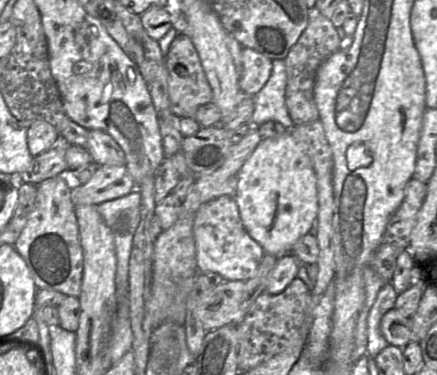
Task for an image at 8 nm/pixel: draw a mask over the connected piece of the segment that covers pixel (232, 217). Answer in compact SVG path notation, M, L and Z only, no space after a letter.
M223 195L204 203L197 211L193 235L199 272L213 272L225 281L252 278L265 254L262 246L245 230L235 197Z

